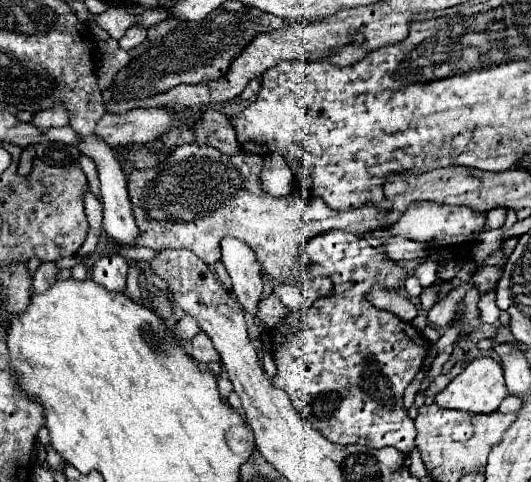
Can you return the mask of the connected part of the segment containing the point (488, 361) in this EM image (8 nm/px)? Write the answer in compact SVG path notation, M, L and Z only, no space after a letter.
M477 356L457 378L449 382L449 386L441 394L435 396L435 400L443 408L465 410L465 412L475 412L475 414L489 414L489 412L497 412L501 402L507 396L509 394L507 394L501 364L491 356Z

